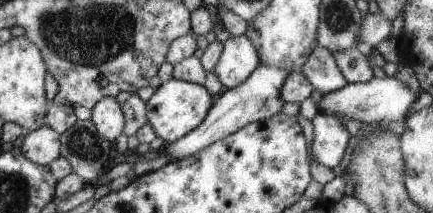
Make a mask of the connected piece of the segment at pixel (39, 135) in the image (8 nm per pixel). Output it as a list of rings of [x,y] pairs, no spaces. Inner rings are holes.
[[[44,125],[26,135],[20,151],[28,161],[49,166],[61,155],[60,136],[61,134],[56,133],[52,127]]]

